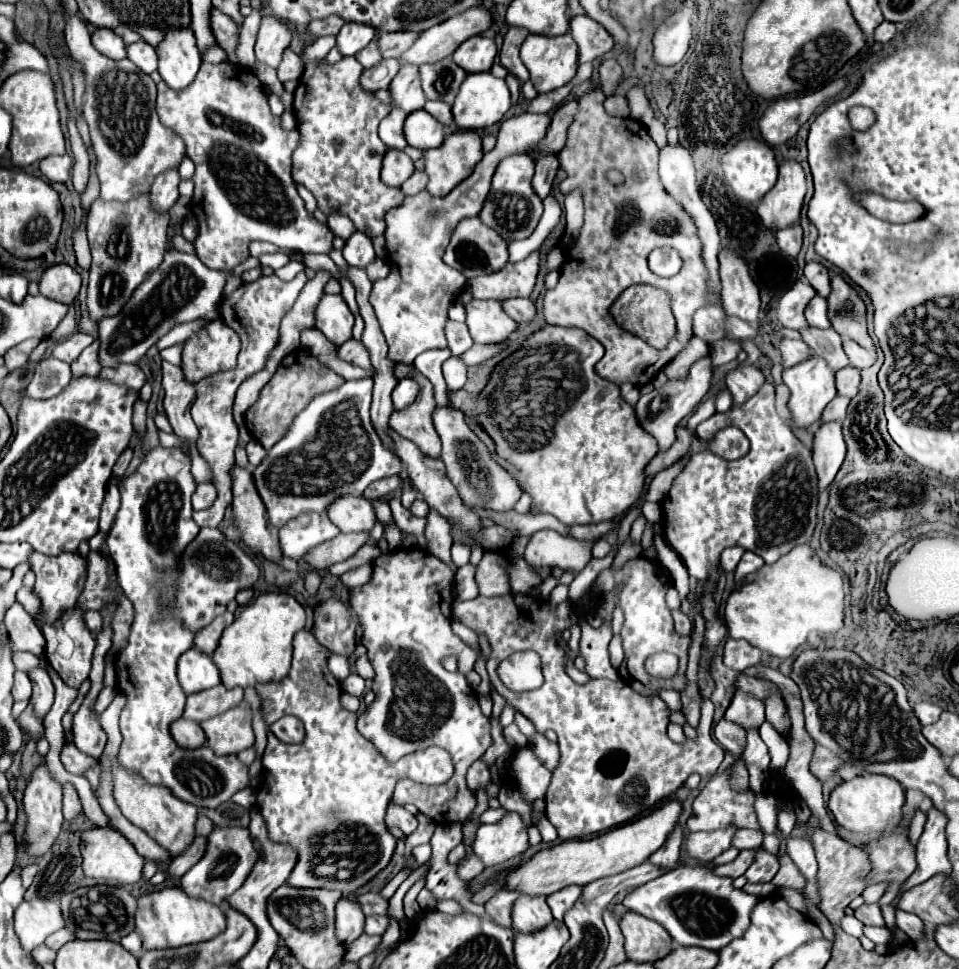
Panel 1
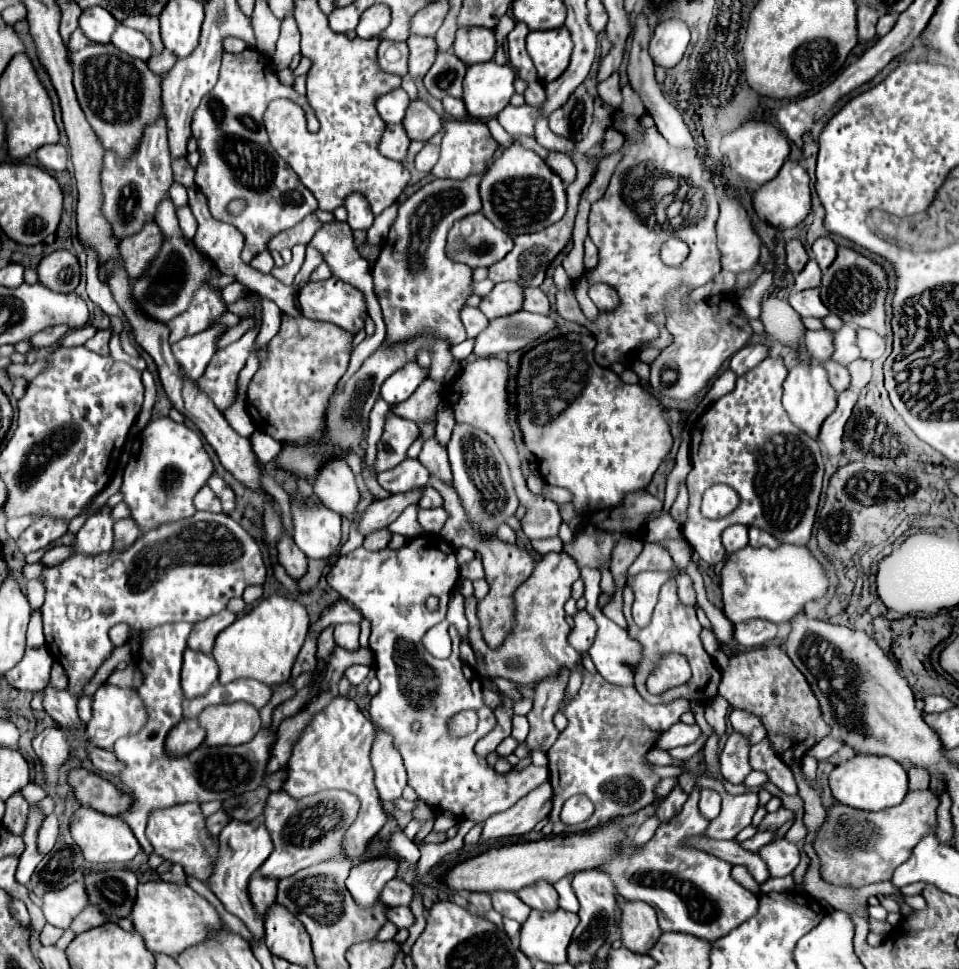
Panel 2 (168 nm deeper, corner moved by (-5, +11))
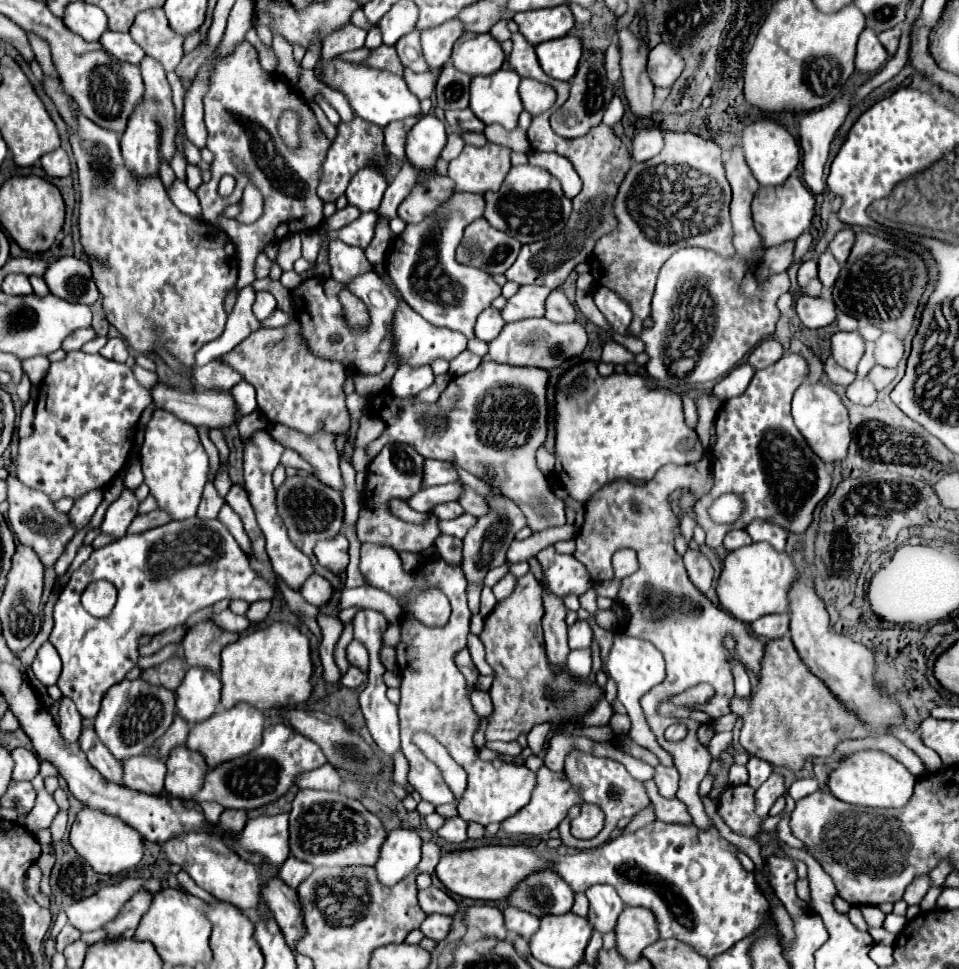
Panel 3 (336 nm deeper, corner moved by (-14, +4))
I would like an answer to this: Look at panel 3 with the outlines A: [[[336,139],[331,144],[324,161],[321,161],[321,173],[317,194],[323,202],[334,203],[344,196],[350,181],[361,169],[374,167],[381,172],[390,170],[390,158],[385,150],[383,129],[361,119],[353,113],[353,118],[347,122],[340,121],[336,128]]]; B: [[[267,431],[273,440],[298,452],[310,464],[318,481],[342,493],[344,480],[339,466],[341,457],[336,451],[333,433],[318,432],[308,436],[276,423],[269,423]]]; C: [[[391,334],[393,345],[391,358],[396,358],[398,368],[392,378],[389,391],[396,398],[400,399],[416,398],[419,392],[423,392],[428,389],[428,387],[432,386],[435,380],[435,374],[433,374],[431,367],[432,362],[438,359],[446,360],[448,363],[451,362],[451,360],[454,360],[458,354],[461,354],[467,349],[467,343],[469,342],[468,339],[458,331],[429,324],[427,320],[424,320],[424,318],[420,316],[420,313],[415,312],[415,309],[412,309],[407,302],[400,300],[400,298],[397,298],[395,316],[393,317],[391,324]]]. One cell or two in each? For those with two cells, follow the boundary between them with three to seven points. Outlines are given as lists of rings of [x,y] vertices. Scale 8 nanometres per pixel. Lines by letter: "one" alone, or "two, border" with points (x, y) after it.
A: one
B: one
C: two, border (430, 365), (400, 365), (398, 367)

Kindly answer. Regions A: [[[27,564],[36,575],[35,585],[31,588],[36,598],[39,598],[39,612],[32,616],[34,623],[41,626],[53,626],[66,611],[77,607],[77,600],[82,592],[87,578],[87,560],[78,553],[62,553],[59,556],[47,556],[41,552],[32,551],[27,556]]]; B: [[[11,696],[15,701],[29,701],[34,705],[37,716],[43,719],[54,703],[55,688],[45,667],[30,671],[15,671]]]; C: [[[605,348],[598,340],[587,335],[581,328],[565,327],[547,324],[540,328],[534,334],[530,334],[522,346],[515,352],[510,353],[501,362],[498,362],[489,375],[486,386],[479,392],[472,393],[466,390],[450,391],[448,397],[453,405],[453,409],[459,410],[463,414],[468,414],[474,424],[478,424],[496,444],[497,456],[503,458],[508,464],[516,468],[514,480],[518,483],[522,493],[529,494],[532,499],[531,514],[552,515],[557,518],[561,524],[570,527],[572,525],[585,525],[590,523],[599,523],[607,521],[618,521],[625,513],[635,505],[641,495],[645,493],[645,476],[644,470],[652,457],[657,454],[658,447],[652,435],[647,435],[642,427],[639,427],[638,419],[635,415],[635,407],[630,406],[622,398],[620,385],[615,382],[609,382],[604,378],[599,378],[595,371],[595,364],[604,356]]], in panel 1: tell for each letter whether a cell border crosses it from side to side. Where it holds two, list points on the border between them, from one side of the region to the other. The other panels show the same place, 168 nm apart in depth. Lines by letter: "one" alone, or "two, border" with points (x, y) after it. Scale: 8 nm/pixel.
A: one
B: two, border (27, 673), (32, 686), (29, 700)
C: one

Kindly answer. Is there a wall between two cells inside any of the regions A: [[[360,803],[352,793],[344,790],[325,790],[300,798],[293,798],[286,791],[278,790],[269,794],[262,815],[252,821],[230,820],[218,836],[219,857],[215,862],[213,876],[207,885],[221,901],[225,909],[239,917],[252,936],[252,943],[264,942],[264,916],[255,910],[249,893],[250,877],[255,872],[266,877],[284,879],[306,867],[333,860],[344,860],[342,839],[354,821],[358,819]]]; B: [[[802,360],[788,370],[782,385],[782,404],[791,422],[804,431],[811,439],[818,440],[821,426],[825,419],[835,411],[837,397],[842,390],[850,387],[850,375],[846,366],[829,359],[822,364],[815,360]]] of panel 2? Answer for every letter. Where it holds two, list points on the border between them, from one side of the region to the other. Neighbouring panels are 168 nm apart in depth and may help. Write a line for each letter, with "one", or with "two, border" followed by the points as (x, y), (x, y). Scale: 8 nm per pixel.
A: two, border (263, 814), (264, 825), (273, 847), (258, 871)
B: two, border (822, 363), (828, 383), (838, 393)

